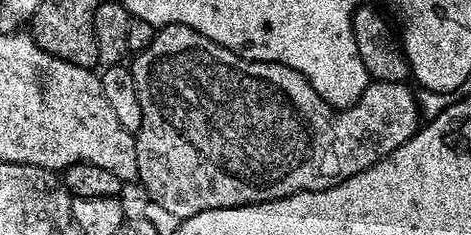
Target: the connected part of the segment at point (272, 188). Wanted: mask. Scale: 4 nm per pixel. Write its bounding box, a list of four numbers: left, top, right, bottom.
[128,25,420,219]

